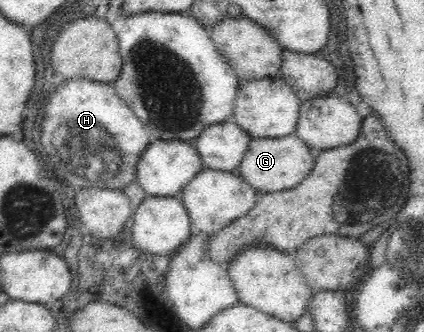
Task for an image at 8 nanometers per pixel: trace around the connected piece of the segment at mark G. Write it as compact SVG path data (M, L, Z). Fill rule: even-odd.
M294 133L281 138L250 138L234 173L260 193L281 192L299 184L313 168L316 151Z

